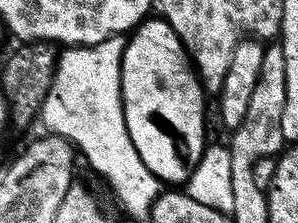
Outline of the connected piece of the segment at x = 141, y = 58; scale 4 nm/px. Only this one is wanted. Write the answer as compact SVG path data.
M147 18L133 29L132 35L127 39L126 50L122 55L122 113L124 114L124 122L128 126L128 134L136 146L138 156L142 160L142 168L145 171L150 171L154 176L159 176L162 180L186 180L189 176L191 179L192 173L199 167L202 154L208 145L208 139L206 139L206 96L202 93L202 84L198 81L198 76L194 71L196 71L195 65L182 44L182 39L174 33L174 27L167 20Z

